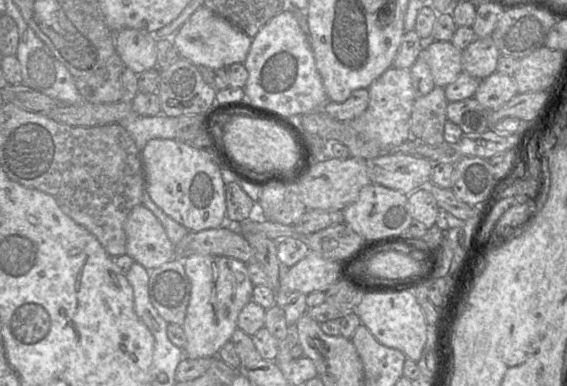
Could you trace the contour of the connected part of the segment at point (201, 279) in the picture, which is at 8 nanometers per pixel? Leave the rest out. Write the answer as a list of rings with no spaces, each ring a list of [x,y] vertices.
[[[195,254],[184,259],[183,265],[190,282],[190,298],[182,326],[187,338],[184,355],[190,359],[215,357],[221,347],[231,341],[232,334],[238,328],[240,312],[252,301],[254,285],[249,277],[247,264],[225,256]]]

